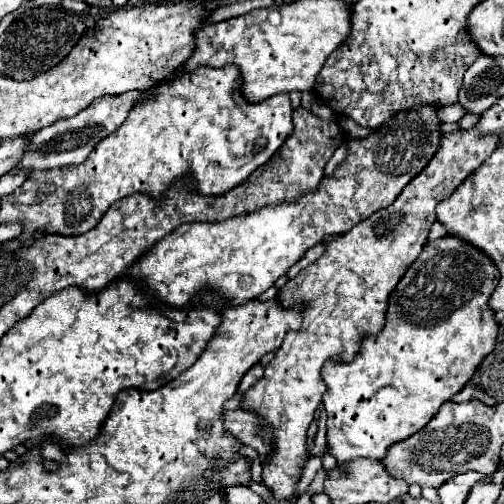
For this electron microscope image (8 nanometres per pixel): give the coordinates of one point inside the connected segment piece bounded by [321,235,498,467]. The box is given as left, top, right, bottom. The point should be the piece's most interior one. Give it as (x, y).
(438, 329)

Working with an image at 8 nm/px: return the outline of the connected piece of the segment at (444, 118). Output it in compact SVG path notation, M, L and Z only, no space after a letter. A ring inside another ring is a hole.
M452 105L452 107L438 107L438 119L442 123L456 123L460 117L464 117L462 109L458 105Z

